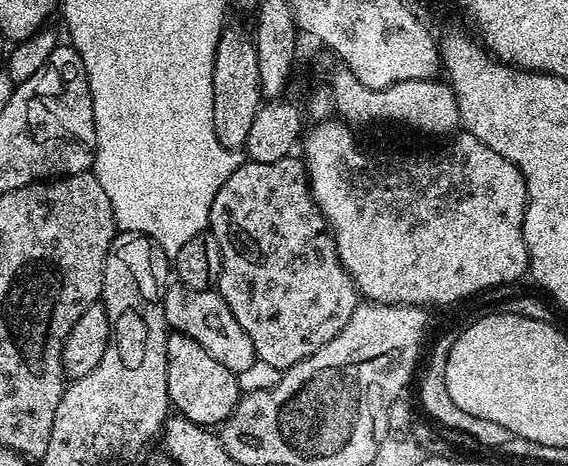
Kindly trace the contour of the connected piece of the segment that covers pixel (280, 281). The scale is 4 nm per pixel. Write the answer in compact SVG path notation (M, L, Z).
M291 155L284 159L276 159L276 163L243 160L242 164L236 167L236 171L232 171L232 175L228 175L224 187L220 187L220 191L216 191L216 199L212 199L210 208L208 229L220 243L222 252L222 270L216 292L224 299L224 303L228 303L228 311L232 311L232 315L236 315L236 323L240 323L240 327L244 327L248 339L252 339L252 347L257 360L270 364L276 371L290 369L296 363L300 363L311 357L316 351L320 351L320 347L324 347L324 343L328 343L328 339L336 336L344 327L344 323L348 323L348 319L352 319L352 311L360 304L360 294L358 288L354 286L353 279L348 275L348 271L340 263L334 234L330 232L330 227L326 224L320 207L314 201L310 182L306 175L306 162L301 156Z

